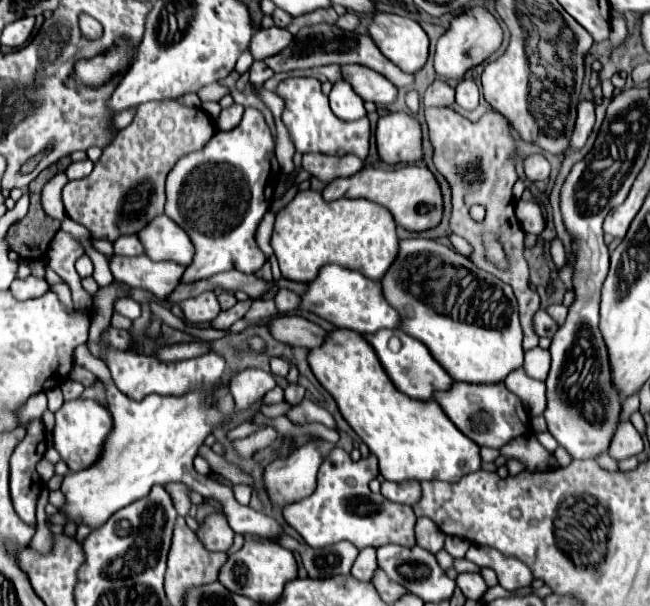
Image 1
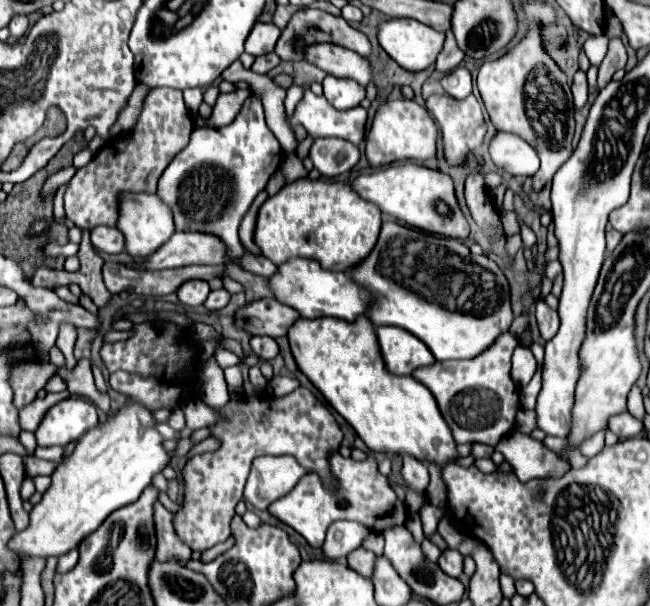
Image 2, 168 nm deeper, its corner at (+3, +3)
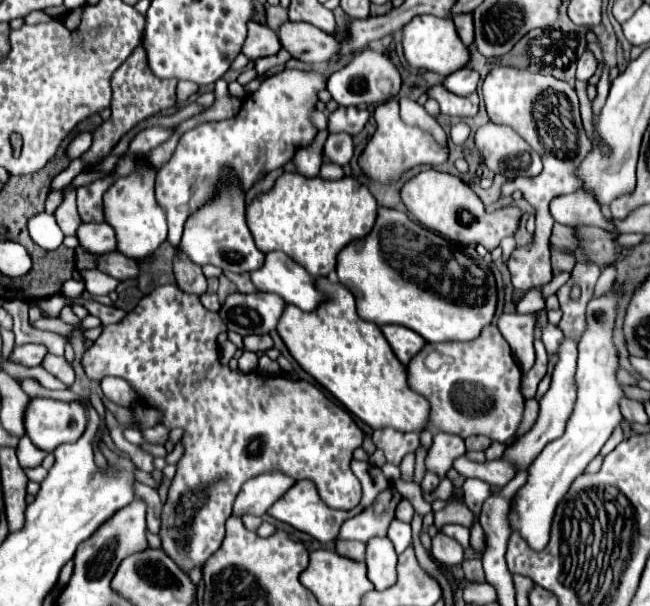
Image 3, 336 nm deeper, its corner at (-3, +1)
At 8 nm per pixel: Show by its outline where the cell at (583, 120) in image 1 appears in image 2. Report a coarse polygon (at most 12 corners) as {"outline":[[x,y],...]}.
{"outline":[[582,70],[574,74],[572,96],[574,106],[586,104],[588,84]]}

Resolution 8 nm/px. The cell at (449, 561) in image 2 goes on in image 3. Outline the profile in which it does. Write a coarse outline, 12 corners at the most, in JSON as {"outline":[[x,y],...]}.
{"outline":[[440,532],[432,554],[446,566],[464,562],[464,548]]}

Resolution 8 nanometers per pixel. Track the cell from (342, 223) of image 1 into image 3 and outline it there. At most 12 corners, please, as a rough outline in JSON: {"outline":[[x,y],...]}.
{"outline":[[284,172],[254,198],[256,246],[316,278],[374,228],[356,178]]}

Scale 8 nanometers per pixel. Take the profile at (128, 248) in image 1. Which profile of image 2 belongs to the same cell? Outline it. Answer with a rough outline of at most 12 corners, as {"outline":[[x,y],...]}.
{"outline":[[98,226],[90,242],[106,254],[124,250],[124,236],[118,228]]}

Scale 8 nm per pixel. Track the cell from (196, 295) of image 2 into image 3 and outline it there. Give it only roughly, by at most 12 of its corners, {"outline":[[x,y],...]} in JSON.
{"outline":[[178,252],[174,274],[180,290],[202,296],[208,282],[202,268]]}

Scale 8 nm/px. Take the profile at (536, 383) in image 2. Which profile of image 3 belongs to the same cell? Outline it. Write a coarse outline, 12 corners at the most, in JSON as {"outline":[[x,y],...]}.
{"outline":[[526,400],[524,418],[516,436],[530,430],[538,416],[538,400]]}

